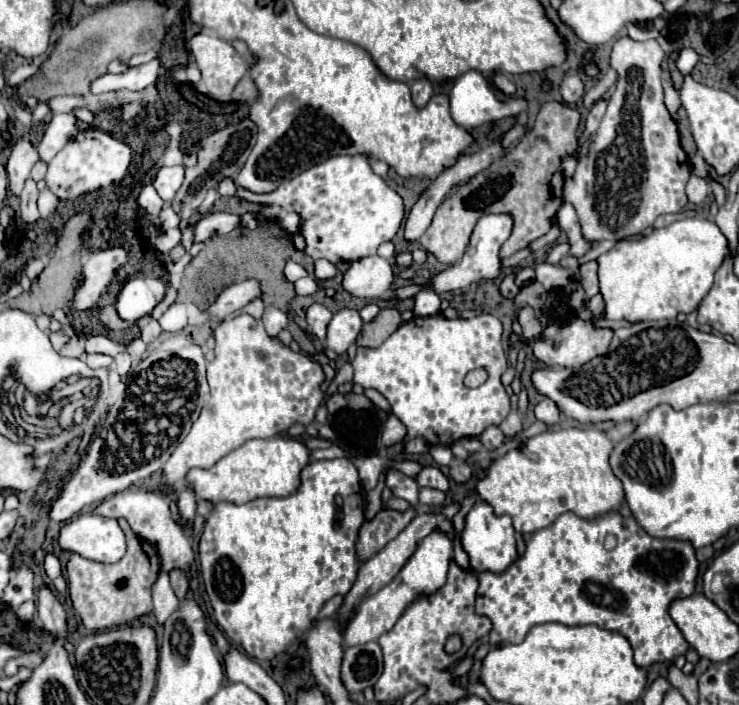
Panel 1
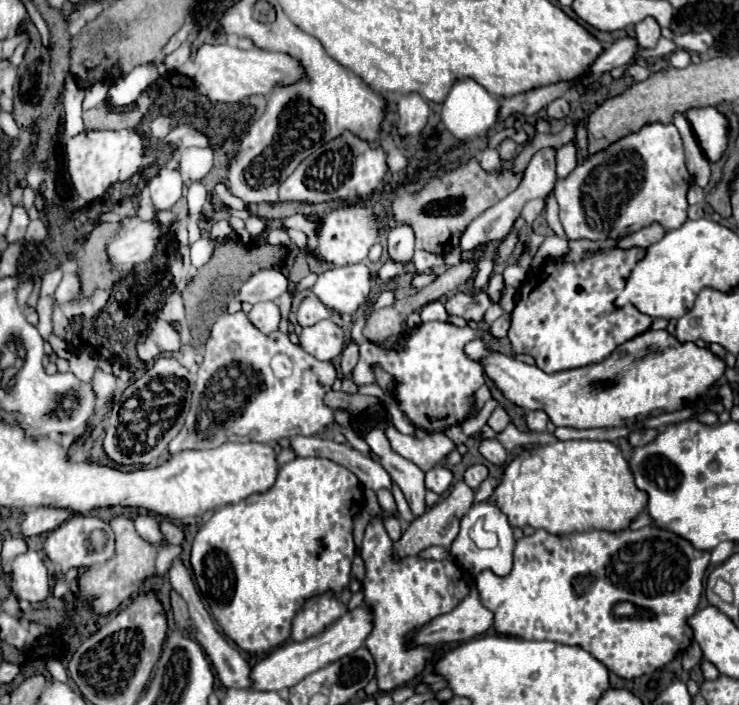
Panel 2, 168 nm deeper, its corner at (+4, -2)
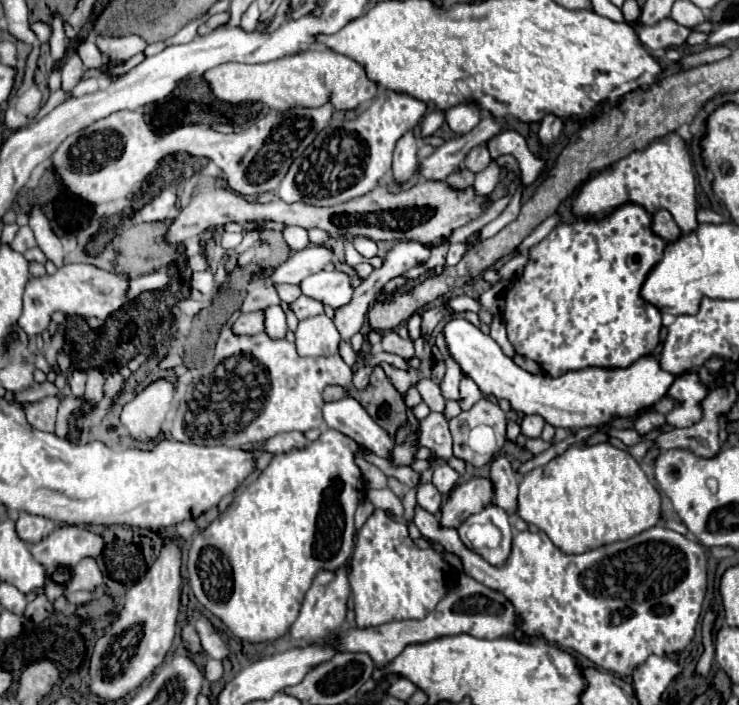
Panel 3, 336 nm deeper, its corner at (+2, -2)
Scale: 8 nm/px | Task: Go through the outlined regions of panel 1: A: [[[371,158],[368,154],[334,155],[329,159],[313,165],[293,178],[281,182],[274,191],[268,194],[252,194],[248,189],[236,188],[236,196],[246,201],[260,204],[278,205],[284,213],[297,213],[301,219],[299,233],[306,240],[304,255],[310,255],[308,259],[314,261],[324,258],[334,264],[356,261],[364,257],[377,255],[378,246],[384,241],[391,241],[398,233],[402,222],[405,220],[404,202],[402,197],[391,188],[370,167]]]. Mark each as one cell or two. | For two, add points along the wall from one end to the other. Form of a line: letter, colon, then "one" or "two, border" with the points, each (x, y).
A: one

